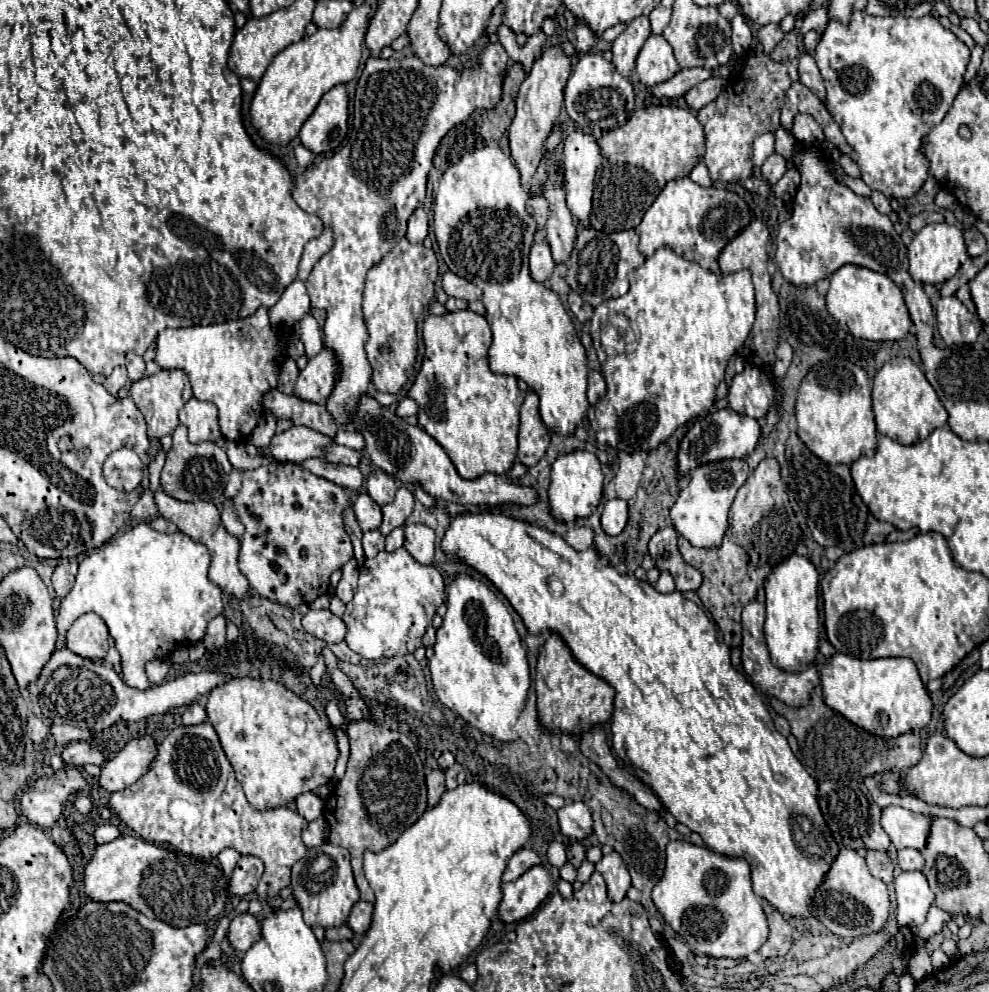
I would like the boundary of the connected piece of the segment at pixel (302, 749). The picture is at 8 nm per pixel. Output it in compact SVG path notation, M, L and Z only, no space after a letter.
M232 678L208 694L206 714L222 748L256 810L286 806L302 792L314 792L332 780L338 758L330 722L294 692L272 680Z

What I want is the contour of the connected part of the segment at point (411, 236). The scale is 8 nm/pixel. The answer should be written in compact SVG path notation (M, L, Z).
M418 206L414 210L414 214L410 216L408 220L408 232L406 232L406 238L416 244L416 242L422 242L424 238L428 236L428 214L424 212L422 206Z

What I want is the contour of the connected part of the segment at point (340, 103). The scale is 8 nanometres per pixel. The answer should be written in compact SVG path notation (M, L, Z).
M338 84L328 90L316 110L300 128L302 144L314 152L328 156L336 152L348 132L348 94L346 86Z

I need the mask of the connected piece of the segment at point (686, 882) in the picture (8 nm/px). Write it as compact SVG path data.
M674 840L666 846L664 878L654 886L652 900L694 954L742 958L760 950L768 938L766 914L760 898L752 892L750 866L744 858L716 854L710 848Z

